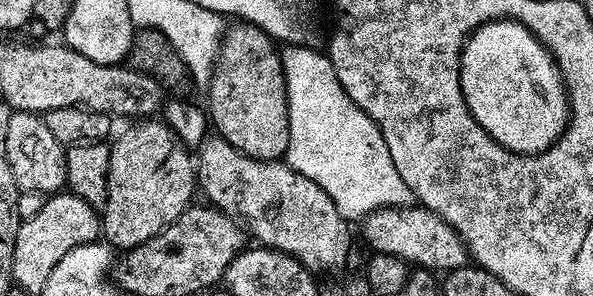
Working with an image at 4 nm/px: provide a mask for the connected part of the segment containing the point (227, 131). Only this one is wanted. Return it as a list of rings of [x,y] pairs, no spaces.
[[[232,23],[220,38],[220,51],[212,70],[212,80],[206,86],[208,105],[206,112],[215,132],[238,151],[263,161],[281,160],[288,152],[288,92],[284,86],[284,68],[280,62],[281,50],[277,42],[251,23]]]

